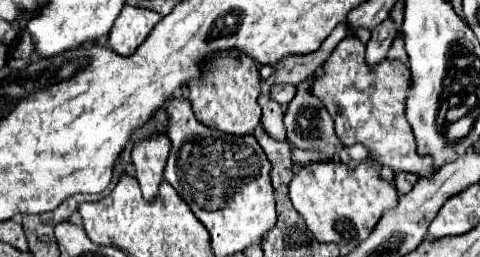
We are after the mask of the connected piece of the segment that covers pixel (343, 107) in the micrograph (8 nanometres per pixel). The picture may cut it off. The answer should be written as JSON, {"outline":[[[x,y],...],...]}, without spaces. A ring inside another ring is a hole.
{"outline":[[[345,37],[331,57],[323,63],[323,71],[315,73],[315,83],[311,93],[317,95],[335,121],[337,137],[349,147],[363,143],[379,163],[391,167],[393,171],[409,171],[419,177],[435,173],[433,159],[417,153],[417,143],[411,125],[405,119],[407,91],[411,89],[411,73],[401,63],[383,61],[377,69],[369,69],[363,57],[365,45],[355,37]]]}

